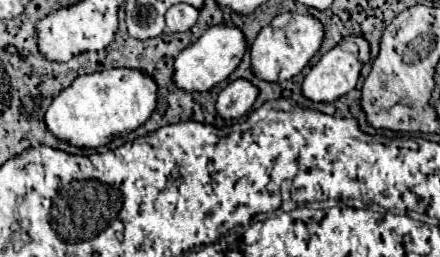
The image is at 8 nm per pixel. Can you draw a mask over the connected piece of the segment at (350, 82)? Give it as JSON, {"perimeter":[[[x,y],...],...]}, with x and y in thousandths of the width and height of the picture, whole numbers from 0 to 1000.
{"perimeter":[[[827,136],[786,144],[759,191],[736,206],[732,230],[705,268],[705,284],[695,292],[695,307],[686,323],[686,354],[709,393],[755,401],[755,393],[764,393],[768,377],[786,370],[795,346],[809,339],[814,300],[818,300],[818,268],[836,237],[841,237],[841,167],[832,160],[832,144]]]}

